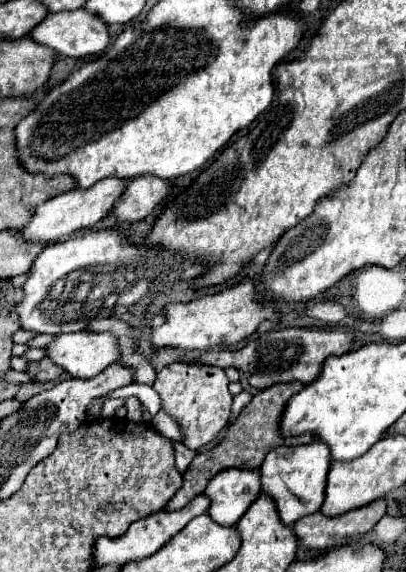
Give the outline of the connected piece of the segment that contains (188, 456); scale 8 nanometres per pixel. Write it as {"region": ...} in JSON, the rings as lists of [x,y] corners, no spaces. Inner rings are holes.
{"region":[[[174,441],[174,455],[176,455],[176,469],[182,473],[182,471],[186,471],[188,463],[194,459],[196,451],[190,451],[180,441]]]}

